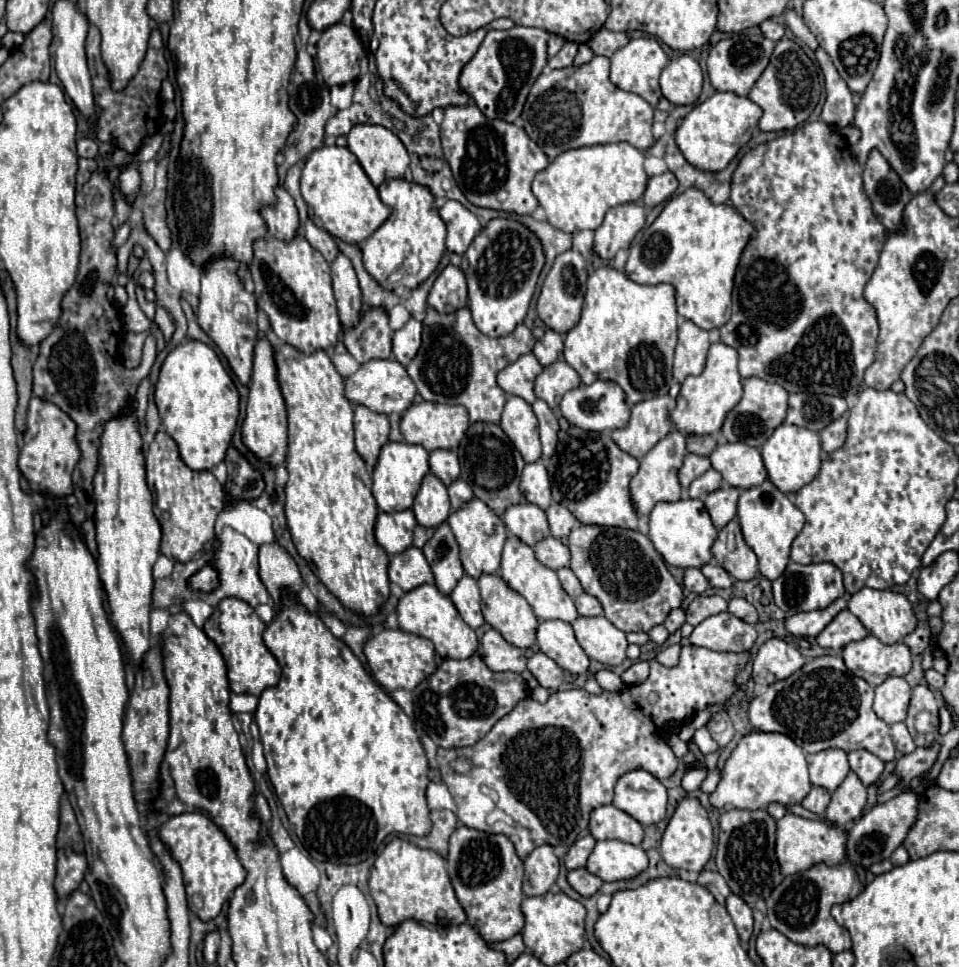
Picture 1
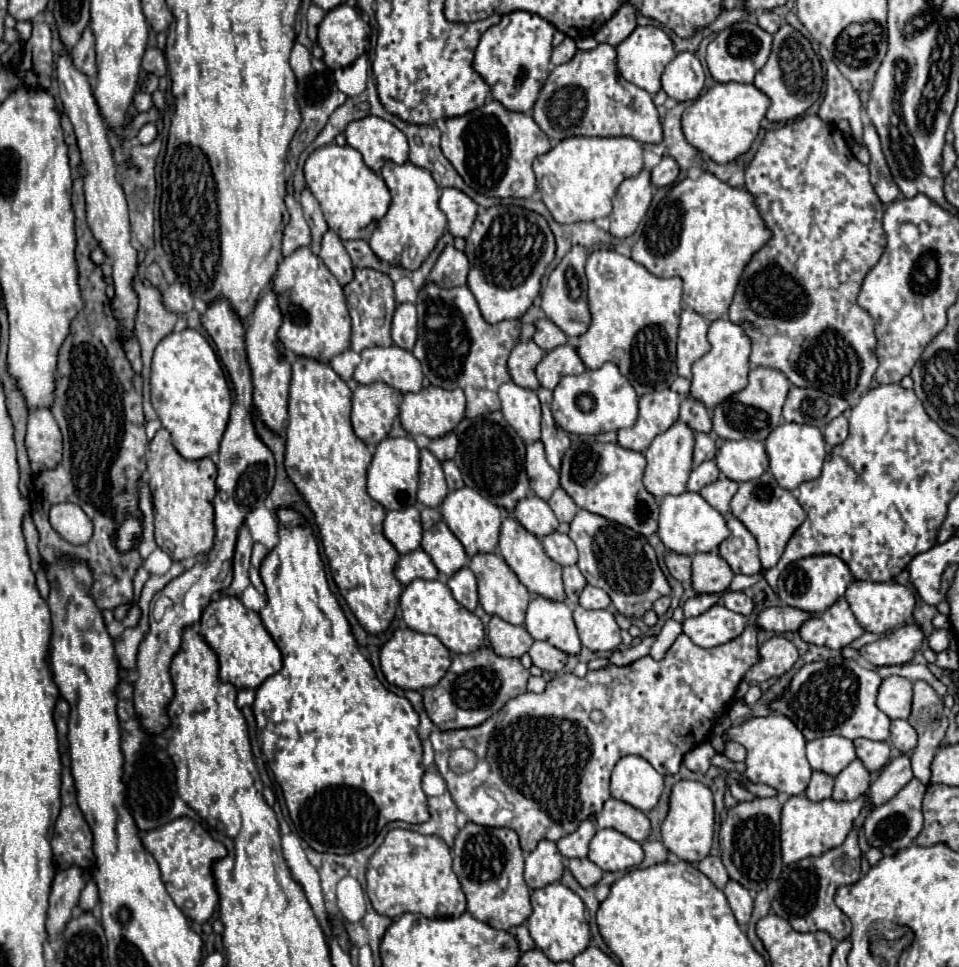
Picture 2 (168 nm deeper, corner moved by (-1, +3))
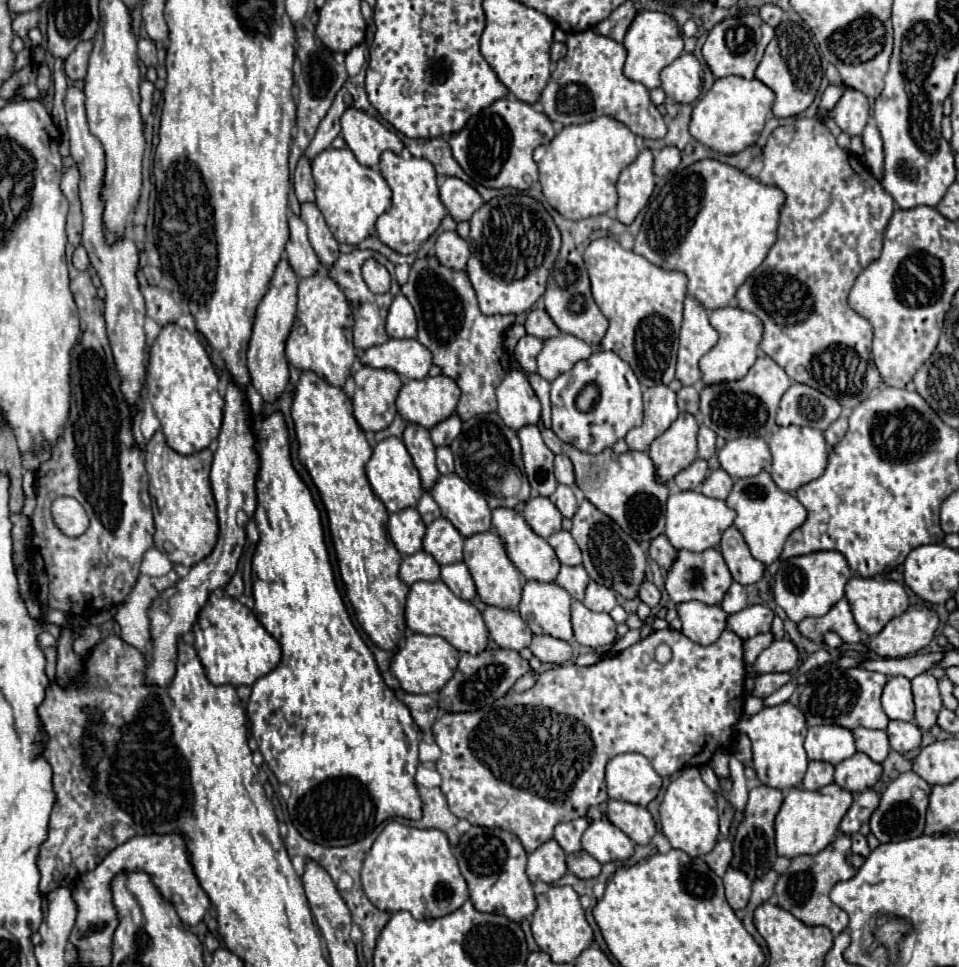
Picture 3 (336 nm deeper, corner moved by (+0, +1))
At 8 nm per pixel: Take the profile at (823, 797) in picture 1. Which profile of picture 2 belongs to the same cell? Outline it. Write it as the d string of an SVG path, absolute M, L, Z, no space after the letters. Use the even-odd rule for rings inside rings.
M812 772L812 780L806 788L806 798L812 802L820 802L832 796L832 786L834 786L834 778L826 776L824 772Z

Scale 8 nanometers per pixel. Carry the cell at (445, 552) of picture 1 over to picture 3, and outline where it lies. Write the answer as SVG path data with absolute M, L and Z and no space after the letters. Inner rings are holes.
M441 516L427 526L423 550L429 552L441 566L445 566L463 560L463 542L465 538L459 534L459 530Z

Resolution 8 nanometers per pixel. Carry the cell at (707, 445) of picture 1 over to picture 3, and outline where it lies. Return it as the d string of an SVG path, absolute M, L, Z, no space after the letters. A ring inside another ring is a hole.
M683 386L677 392L677 406L679 406L679 410L689 412L689 414L697 414L697 398L699 398L699 392L697 392L695 386Z

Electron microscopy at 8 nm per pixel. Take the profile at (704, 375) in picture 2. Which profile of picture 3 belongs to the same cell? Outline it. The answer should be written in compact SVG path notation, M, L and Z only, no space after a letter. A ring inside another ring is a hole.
M725 306L711 310L709 320L713 322L713 328L719 332L719 342L699 362L703 372L703 384L711 386L713 382L733 382L737 378L743 378L759 356L763 322L753 312L747 312L739 306Z

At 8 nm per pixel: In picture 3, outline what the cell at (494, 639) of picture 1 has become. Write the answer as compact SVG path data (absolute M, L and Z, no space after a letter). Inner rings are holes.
M487 606L483 612L485 624L489 628L491 638L501 646L509 650L521 650L527 648L533 632L531 628L521 620L517 610L499 608L499 606Z

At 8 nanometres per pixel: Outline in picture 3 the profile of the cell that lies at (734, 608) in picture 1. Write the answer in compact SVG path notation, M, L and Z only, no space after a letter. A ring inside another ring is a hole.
M733 582L721 602L721 608L727 612L727 614L735 614L737 610L743 610L747 606L747 594L745 594L745 588L739 584L739 582Z

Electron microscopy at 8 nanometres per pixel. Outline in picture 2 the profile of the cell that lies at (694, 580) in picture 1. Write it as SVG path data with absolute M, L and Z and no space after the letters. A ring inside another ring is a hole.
M668 552L666 566L668 566L670 574L676 580L680 580L684 584L690 584L692 582L692 558L690 556L682 556L682 554L676 554L676 552Z

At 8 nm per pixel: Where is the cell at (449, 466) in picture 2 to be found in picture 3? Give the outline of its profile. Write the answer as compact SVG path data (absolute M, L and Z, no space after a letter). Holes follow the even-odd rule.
M437 446L437 468L441 474L453 472L453 454L449 446Z

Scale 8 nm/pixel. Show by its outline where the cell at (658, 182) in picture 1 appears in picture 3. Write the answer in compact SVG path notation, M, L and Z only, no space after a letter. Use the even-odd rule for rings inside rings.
M665 146L657 156L655 156L655 174L665 176L673 172L681 162L681 154L675 146Z

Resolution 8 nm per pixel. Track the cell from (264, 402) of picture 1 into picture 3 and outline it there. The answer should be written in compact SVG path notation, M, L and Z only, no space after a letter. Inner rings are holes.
M283 256L275 268L267 294L263 296L263 300L257 306L253 336L251 336L249 350L247 350L247 368L251 374L253 388L263 396L265 402L273 402L275 398L279 398L279 394L283 394L283 390L287 390L287 384L289 384L285 340L287 340L287 336L293 328L293 320L295 320L297 286L299 286L299 278L293 272L293 268L289 266L287 258Z

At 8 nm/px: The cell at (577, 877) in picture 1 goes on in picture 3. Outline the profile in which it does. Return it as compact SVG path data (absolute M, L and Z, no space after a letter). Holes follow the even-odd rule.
M579 850L575 854L569 854L567 856L567 866L569 866L569 870L575 876L579 876L583 880L597 878L599 872L601 872L601 864L591 854L587 854L585 850Z

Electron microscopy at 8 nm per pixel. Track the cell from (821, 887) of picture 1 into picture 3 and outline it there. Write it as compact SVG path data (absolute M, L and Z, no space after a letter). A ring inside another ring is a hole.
M839 834L825 850L813 856L795 856L787 872L779 876L775 886L777 904L791 912L807 926L827 926L833 934L839 934L847 928L847 912L829 900L829 890L841 882L853 878L855 868L851 864L851 842L847 834Z

